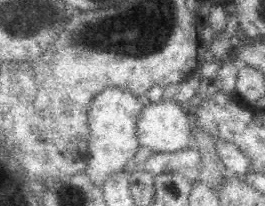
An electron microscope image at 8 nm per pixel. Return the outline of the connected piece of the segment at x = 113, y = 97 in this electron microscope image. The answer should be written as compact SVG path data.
M120 87L101 90L93 99L88 115L89 137L86 146L89 150L89 159L86 161L85 171L91 177L91 181L98 186L103 187L111 174L123 172L127 162L137 166L135 154L141 145L136 136L136 121L145 104L144 101L140 103L133 93Z

